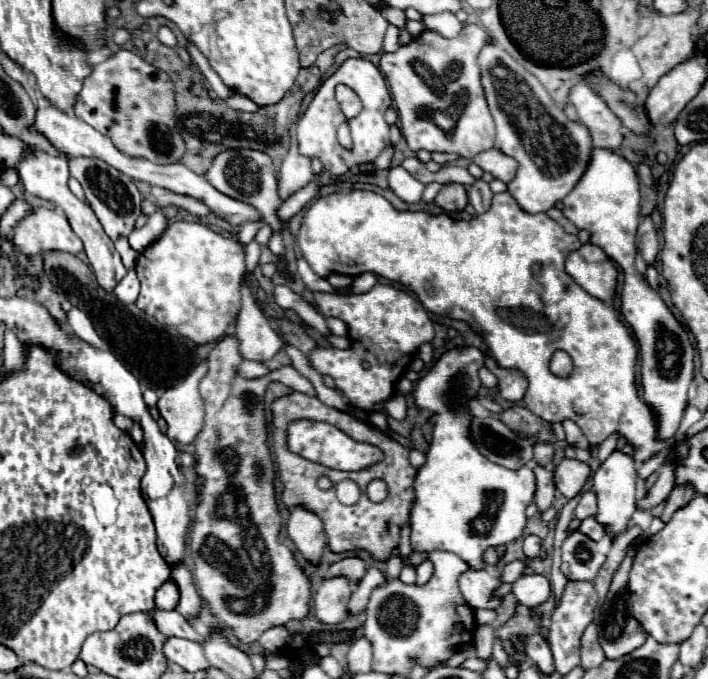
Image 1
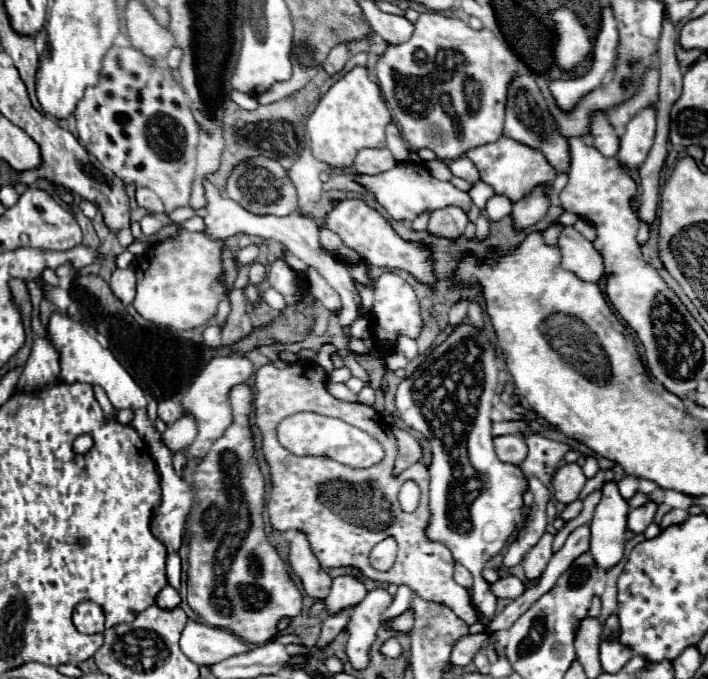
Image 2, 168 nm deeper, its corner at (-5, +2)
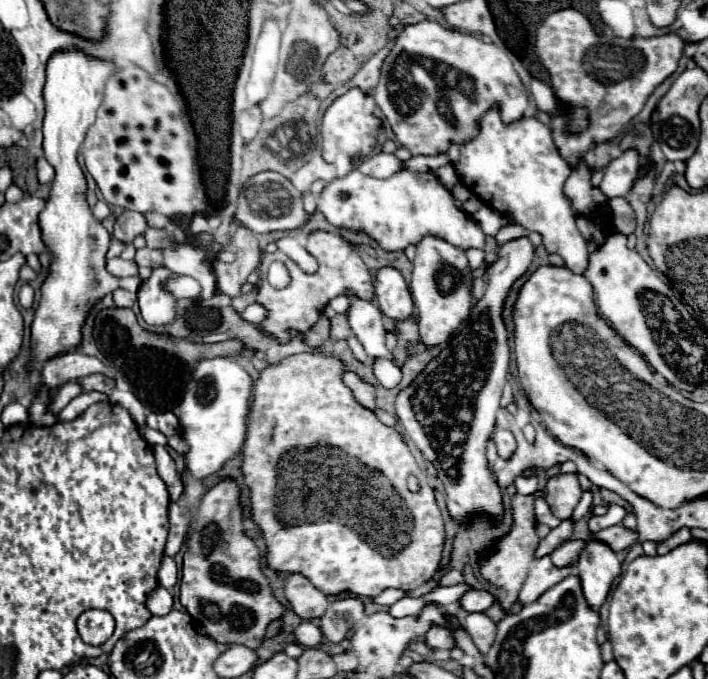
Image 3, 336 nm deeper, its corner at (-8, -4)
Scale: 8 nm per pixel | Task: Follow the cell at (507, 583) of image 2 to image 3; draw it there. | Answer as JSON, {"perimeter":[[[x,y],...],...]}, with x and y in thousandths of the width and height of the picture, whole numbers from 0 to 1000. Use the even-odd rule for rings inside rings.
{"perimeter":[[[661,870],[653,882],[650,882],[650,891],[653,897],[658,897],[661,903],[669,903],[669,900],[686,900],[689,894],[695,894],[701,888],[701,879],[689,870]]]}

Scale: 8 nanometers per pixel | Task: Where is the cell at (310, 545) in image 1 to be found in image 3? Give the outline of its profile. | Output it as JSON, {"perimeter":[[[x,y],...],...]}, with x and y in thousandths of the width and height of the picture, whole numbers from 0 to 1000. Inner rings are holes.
{"perimeter":[[[410,844],[404,853],[404,879],[412,897],[427,912],[455,909],[466,882],[452,867],[446,867],[427,844]]]}

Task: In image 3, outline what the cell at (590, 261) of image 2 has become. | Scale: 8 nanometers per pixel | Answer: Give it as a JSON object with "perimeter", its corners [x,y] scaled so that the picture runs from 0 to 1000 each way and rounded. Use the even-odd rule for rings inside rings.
{"perimeter":[[[692,161],[684,169],[678,199],[667,211],[650,214],[650,240],[644,243],[650,267],[672,290],[706,311],[715,323],[746,340],[763,343],[771,370],[788,373],[808,402],[822,405],[831,393],[833,373],[828,367],[828,352],[814,334],[808,305],[794,284],[805,252],[805,243],[788,228],[771,184],[757,172],[740,172],[712,184],[701,161]]]}

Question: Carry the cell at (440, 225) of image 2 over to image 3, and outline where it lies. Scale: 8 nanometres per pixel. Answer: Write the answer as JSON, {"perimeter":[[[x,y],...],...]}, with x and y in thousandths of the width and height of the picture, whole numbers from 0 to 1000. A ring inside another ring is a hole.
{"perimeter":[[[602,346],[590,358],[579,429],[590,452],[590,482],[599,508],[613,511],[630,502],[647,485],[647,479],[661,467],[661,458],[667,452],[664,420],[667,420],[667,396],[661,390],[655,367],[641,364],[638,358],[616,346]]]}

